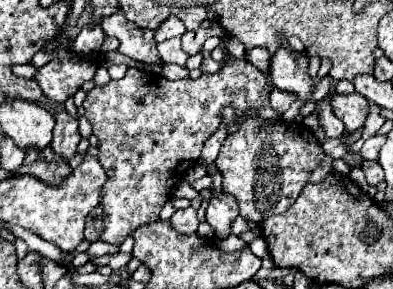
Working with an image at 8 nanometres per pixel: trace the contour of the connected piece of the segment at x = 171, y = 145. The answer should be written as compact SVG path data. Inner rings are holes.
M229 57L219 73L202 73L199 79L169 81L165 77L149 75L145 70L128 68L127 75L119 81L93 87L85 101L85 117L93 125L93 135L99 139L99 163L107 173L107 181L101 189L103 207L103 231L99 239L105 243L121 245L127 235L145 223L159 221L161 207L171 197L171 187L183 181L183 173L199 161L201 147L219 129L223 121L223 107L231 105L235 109L235 119L245 115L249 109L269 107L269 93L273 85L267 75L245 59Z

